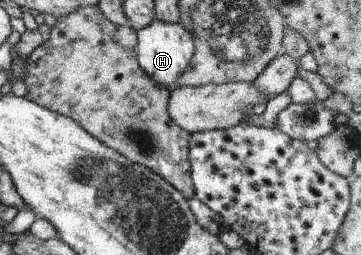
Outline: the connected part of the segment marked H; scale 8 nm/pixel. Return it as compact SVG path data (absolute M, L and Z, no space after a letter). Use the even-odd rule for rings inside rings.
M154 19L147 27L135 31L135 57L139 69L156 85L170 93L177 88L177 80L186 71L193 55L192 37L180 23L166 24Z

